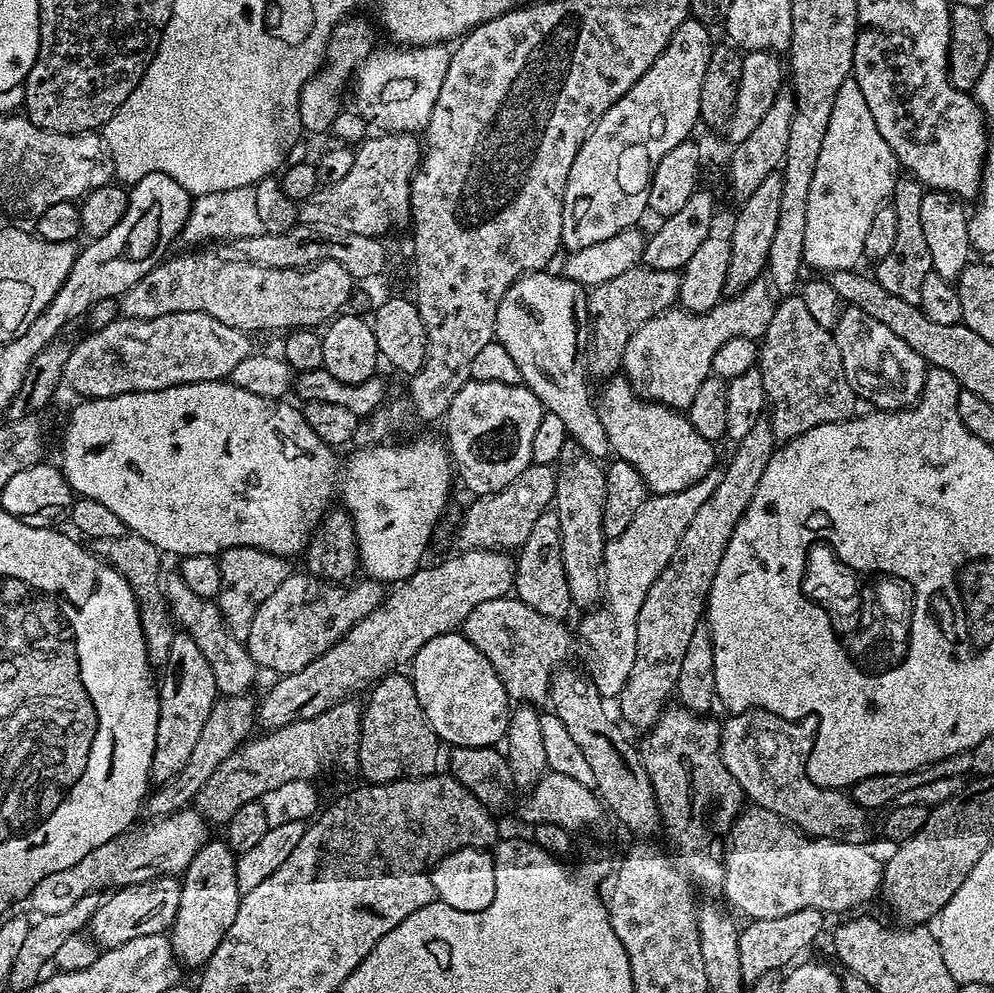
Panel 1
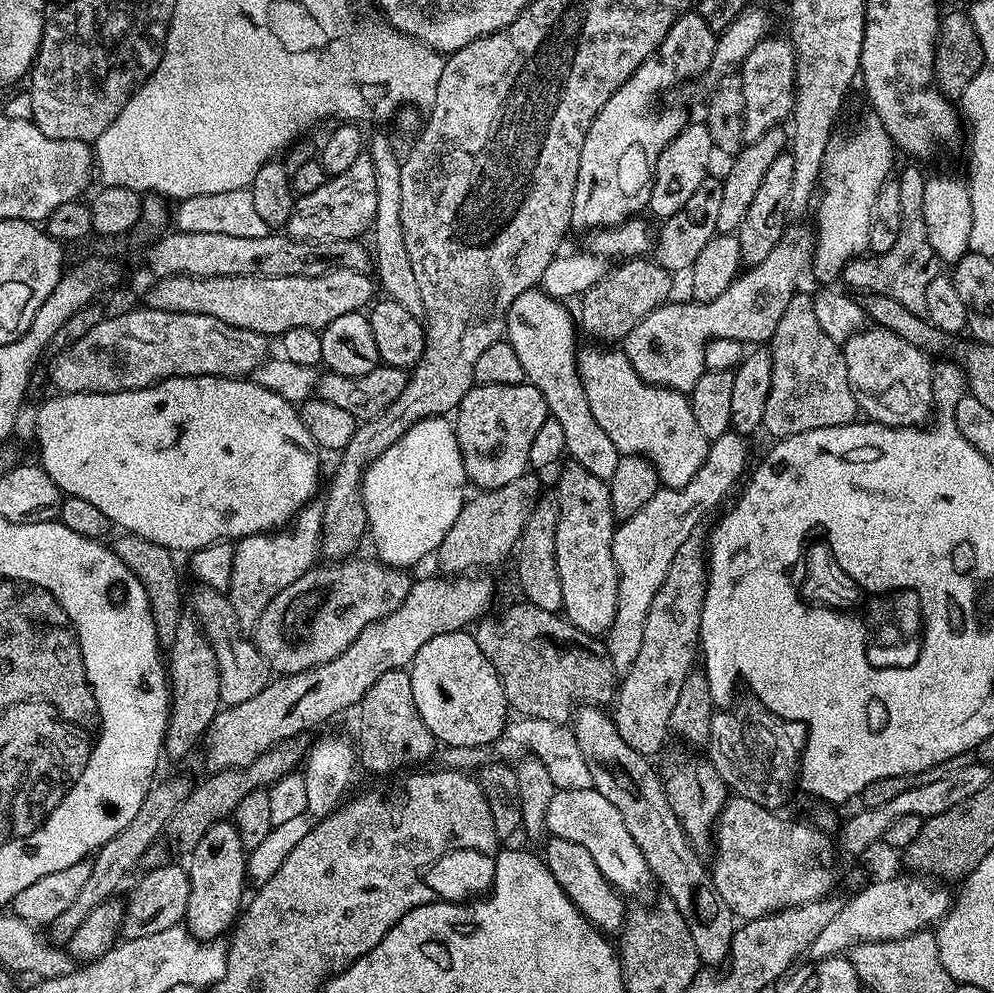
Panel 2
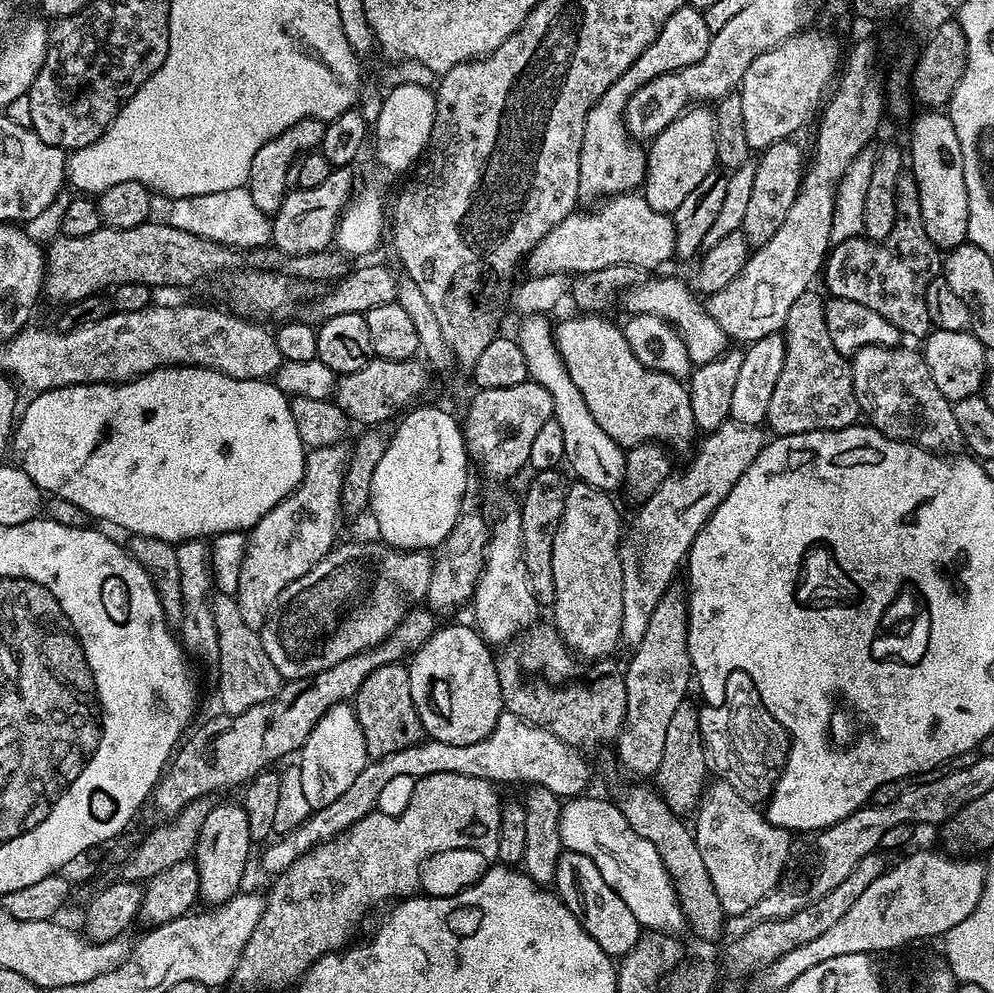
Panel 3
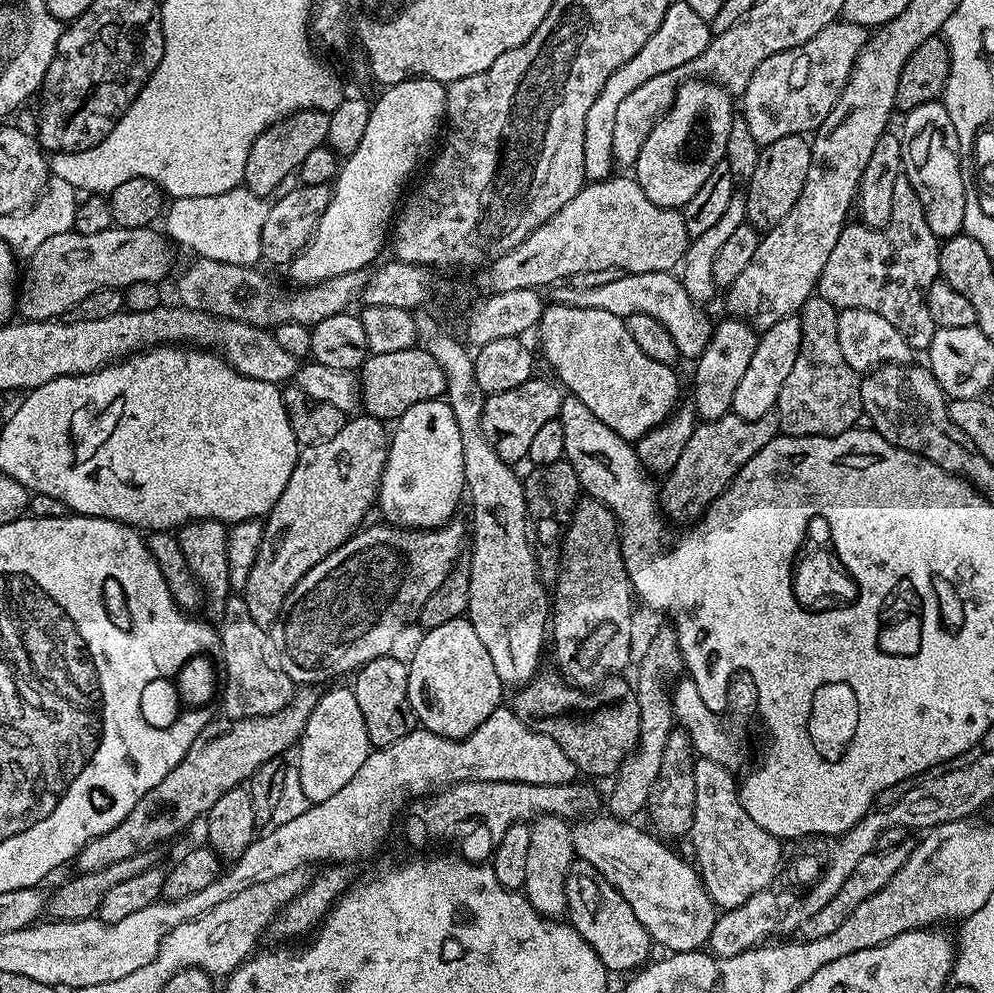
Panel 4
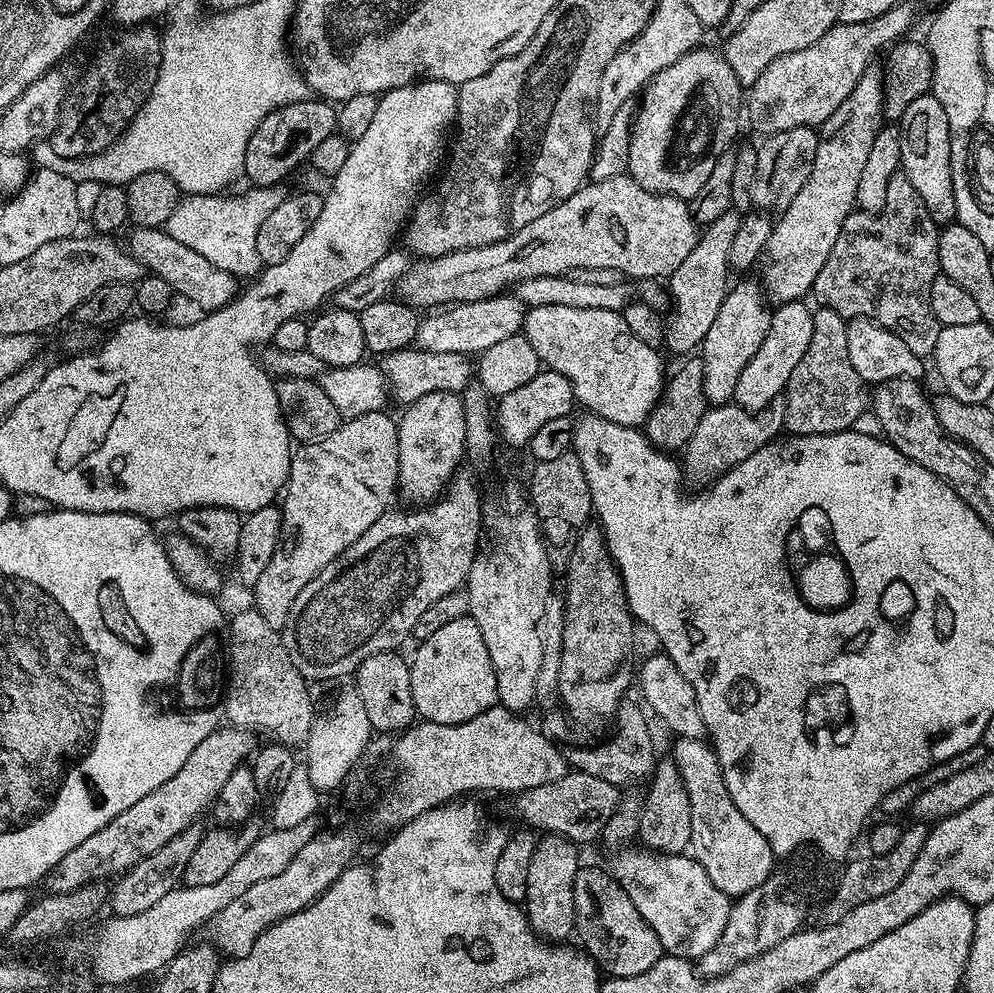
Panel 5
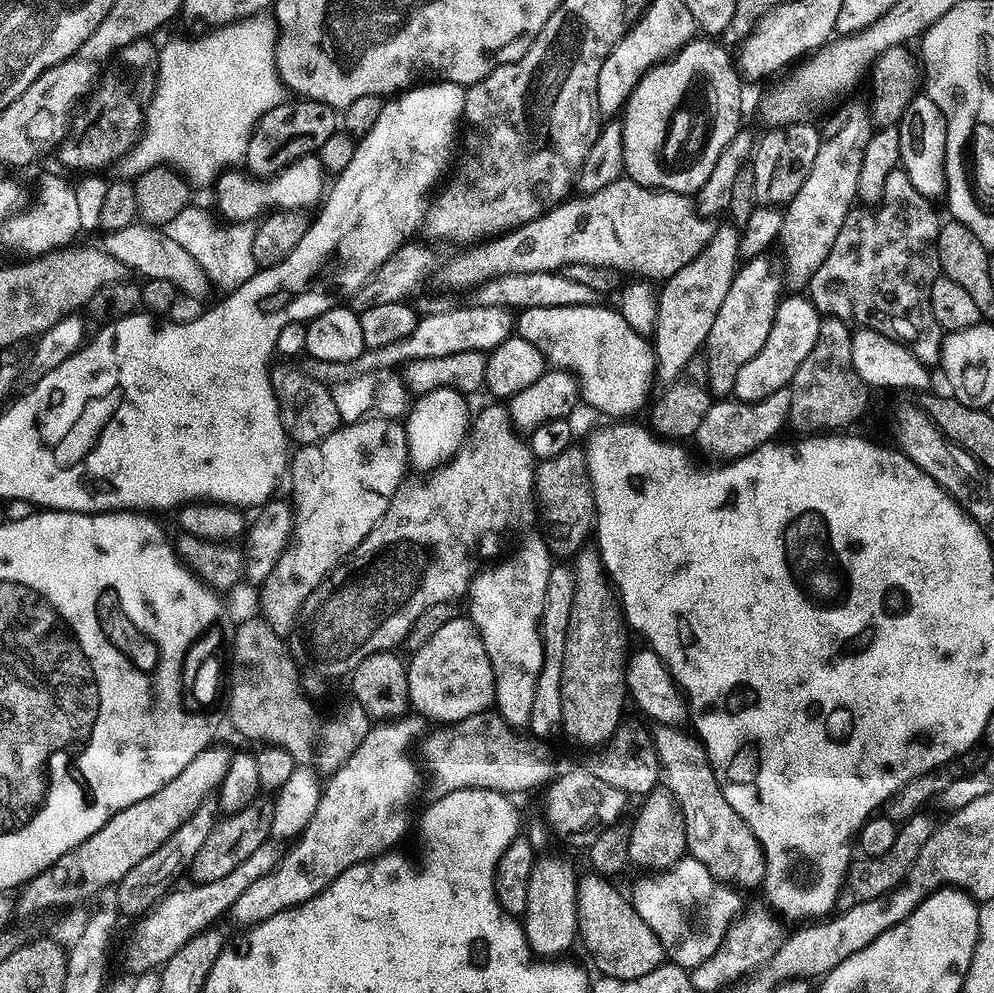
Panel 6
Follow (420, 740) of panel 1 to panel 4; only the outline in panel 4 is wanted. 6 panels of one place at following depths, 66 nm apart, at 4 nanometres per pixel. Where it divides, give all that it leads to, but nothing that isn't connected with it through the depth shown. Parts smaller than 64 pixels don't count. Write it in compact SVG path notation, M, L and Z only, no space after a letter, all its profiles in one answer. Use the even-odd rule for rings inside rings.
M396 654L379 656L366 662L355 673L354 691L357 696L359 709L362 710L363 721L369 732L369 742L373 749L385 748L411 732L416 731L418 721L410 706L408 697L408 666Z

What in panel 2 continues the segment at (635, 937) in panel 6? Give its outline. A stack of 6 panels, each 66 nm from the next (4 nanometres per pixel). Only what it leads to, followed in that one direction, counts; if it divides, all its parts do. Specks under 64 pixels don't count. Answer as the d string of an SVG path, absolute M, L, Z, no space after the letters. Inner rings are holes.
M549 835L544 842L544 852L542 851L544 865L548 867L550 874L554 874L554 882L562 886L572 904L601 932L619 933L626 919L625 897L615 891L602 874L602 870L598 870L598 862L590 858L590 850L586 850L586 846L578 846L578 842L570 842L567 838L560 840L553 835Z

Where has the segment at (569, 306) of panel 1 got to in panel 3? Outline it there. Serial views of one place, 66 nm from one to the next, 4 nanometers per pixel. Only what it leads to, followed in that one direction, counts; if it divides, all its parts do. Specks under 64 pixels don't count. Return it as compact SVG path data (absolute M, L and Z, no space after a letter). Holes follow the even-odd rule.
M525 315L520 320L520 329L514 332L514 338L522 346L522 354L526 358L529 377L535 384L546 386L546 390L550 390L552 395L552 415L558 422L558 426L562 426L562 434L566 441L564 459L567 467L572 467L574 474L572 476L577 481L584 481L590 486L600 488L609 494L615 493L615 488L619 489L624 482L625 449L621 448L618 442L614 442L614 438L610 438L610 434L606 434L606 430L602 430L602 426L598 426L598 422L594 422L594 414L590 414L590 410L586 410L586 402L582 402L582 394L578 394L578 386L574 386L574 381L570 379L570 374L566 374L566 366L558 354L554 324L553 321L550 322L548 319L547 315Z

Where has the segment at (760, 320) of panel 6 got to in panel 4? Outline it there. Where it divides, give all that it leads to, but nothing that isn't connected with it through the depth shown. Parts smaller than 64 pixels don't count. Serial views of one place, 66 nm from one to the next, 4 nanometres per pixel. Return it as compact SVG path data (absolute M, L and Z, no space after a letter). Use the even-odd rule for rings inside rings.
M743 318L727 319L713 327L708 345L694 360L696 369L692 372L690 403L696 409L696 415L701 421L717 420L731 413L734 393L738 391L738 382L746 375L750 358L754 358L758 339L757 329Z

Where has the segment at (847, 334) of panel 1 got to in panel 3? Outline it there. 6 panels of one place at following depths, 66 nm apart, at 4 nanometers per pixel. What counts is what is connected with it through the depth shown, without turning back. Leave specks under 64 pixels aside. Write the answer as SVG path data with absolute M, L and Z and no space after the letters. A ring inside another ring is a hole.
M866 346L850 357L854 390L861 413L867 423L886 438L905 440L928 452L956 454L964 439L954 418L953 403L942 396L934 384L930 370L919 351L911 352L905 346Z

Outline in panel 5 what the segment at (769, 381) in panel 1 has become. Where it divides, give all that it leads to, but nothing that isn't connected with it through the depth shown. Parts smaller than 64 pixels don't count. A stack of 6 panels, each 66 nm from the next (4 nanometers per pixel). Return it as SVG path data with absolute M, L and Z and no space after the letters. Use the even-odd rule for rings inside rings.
M823 306L812 313L814 334L802 362L794 366L790 382L784 388L784 428L793 436L825 436L846 432L863 412L866 412L866 385L858 378L858 370L850 366L850 354L846 354L846 330L848 320L834 310Z

